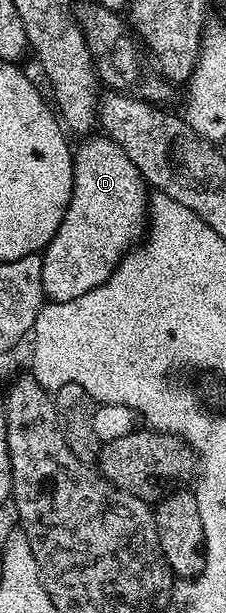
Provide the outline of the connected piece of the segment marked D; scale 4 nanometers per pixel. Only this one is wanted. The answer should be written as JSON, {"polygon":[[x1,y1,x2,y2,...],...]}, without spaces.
{"polygon":[[91,134,80,148,73,152,71,165,73,166,73,182,71,183,71,197,67,203,65,214,61,218,59,228,53,238,47,243,41,255,41,291,48,301,60,304,69,302,73,298,81,298,89,290,101,286,111,277,111,272,119,263,124,252,128,251,132,243,131,235,139,224,139,219,144,219,145,209,149,204,149,188,137,166,106,134]]}

